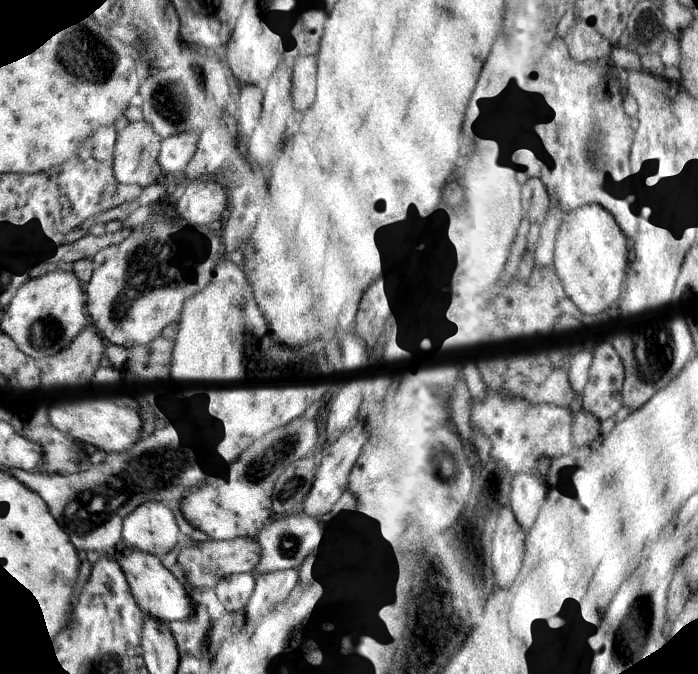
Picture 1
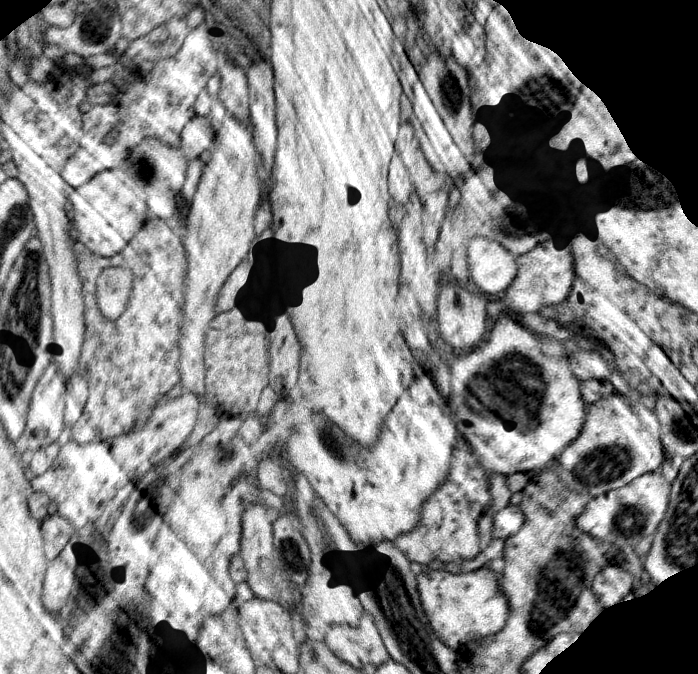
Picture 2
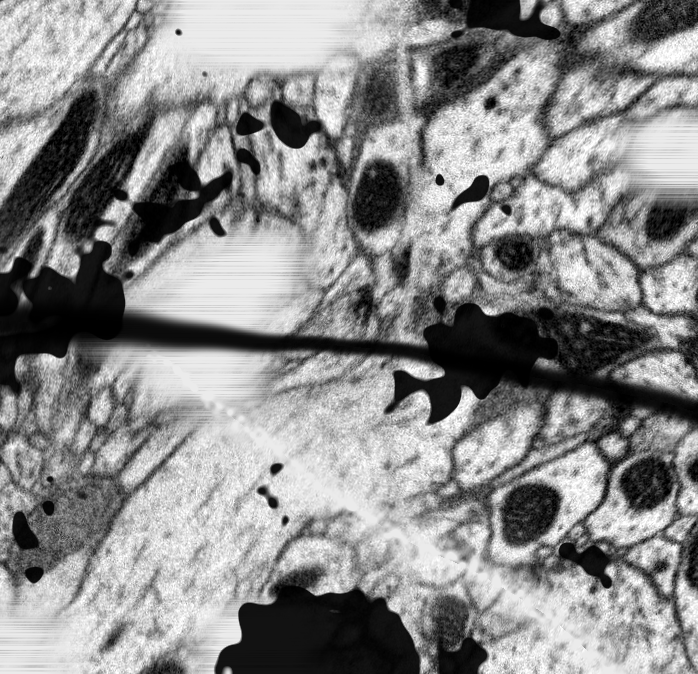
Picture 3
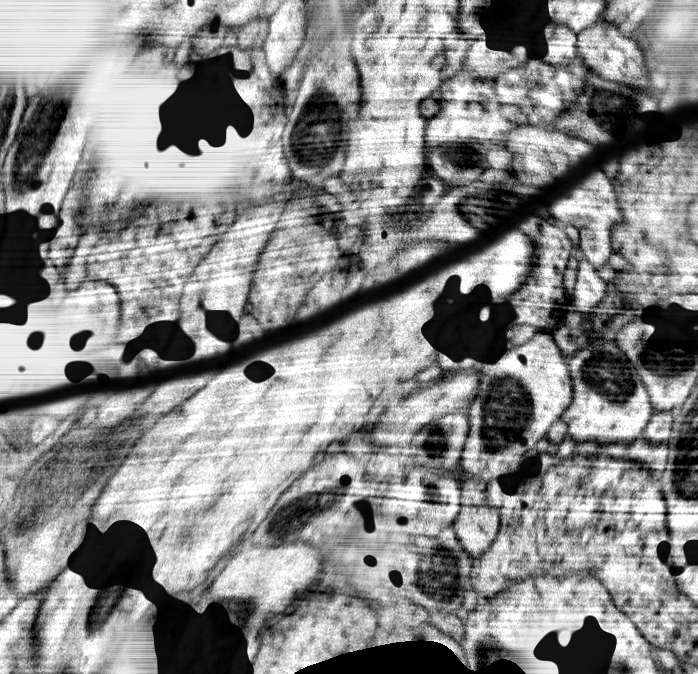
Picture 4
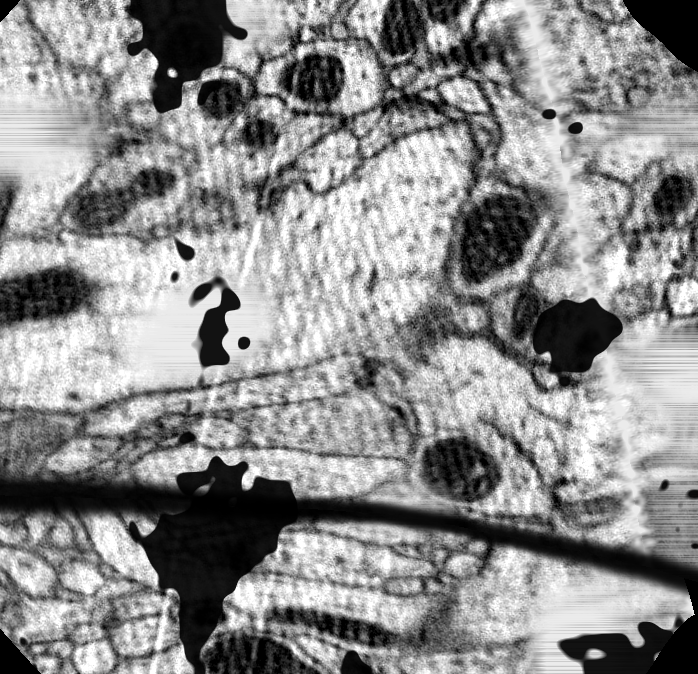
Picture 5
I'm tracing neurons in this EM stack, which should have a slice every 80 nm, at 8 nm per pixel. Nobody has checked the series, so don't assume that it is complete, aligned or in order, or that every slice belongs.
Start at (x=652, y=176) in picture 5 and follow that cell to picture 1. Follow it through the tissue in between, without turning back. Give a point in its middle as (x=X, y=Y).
(x=203, y=564)

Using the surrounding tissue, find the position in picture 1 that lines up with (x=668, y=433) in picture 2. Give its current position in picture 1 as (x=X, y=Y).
(x=5, y=294)

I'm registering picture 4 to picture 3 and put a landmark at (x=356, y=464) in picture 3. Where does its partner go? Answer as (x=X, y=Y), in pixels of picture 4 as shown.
(x=355, y=354)

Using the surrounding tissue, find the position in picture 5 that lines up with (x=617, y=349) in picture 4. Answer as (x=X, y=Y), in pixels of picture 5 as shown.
(x=423, y=36)

